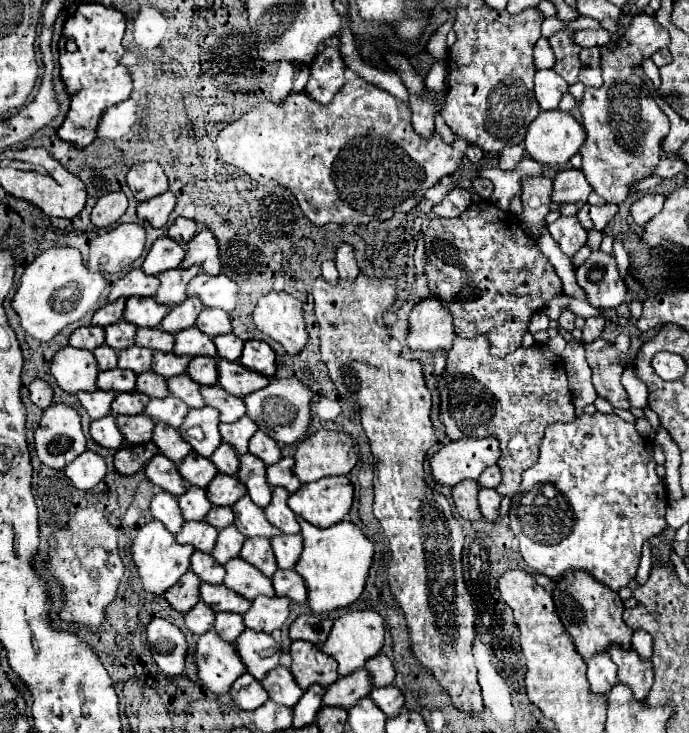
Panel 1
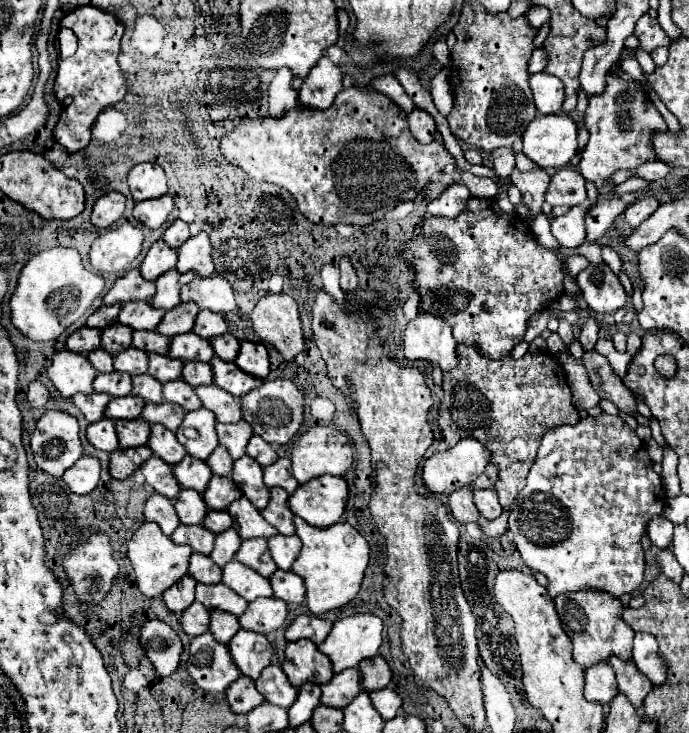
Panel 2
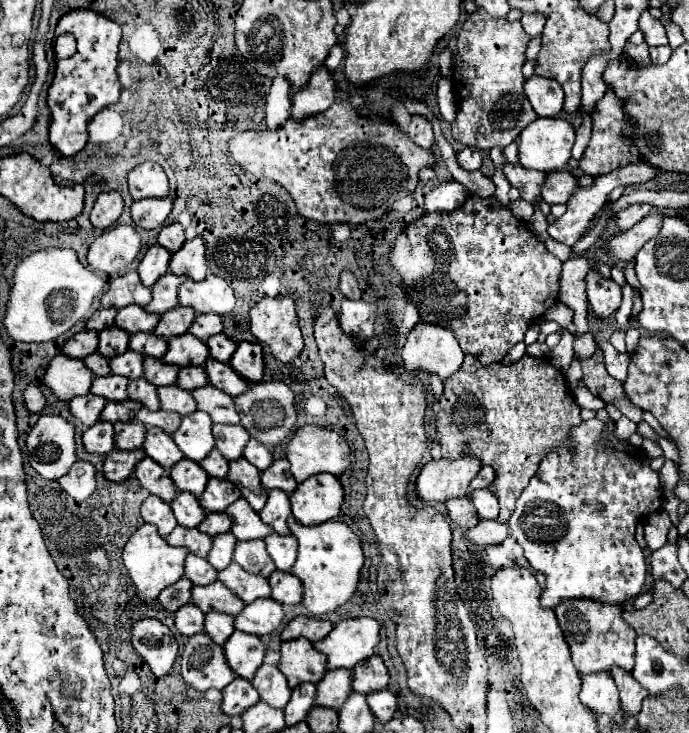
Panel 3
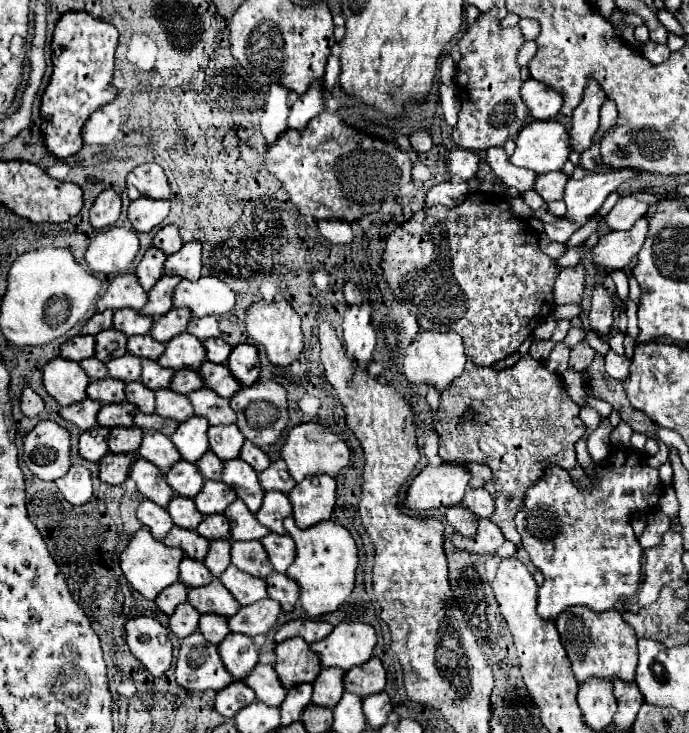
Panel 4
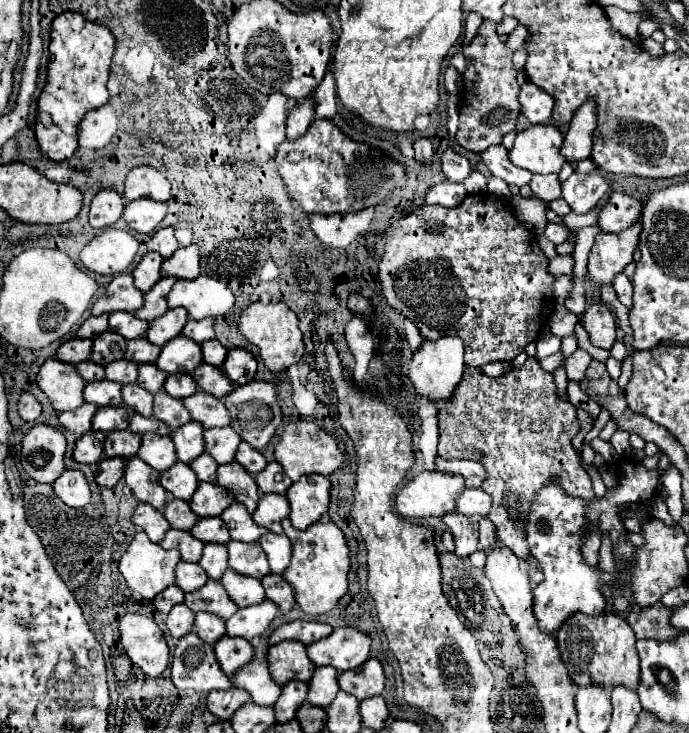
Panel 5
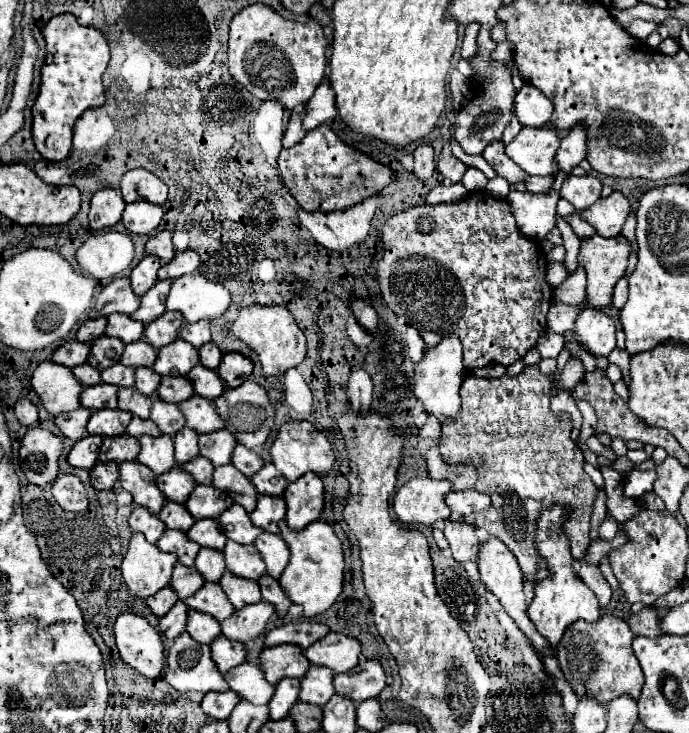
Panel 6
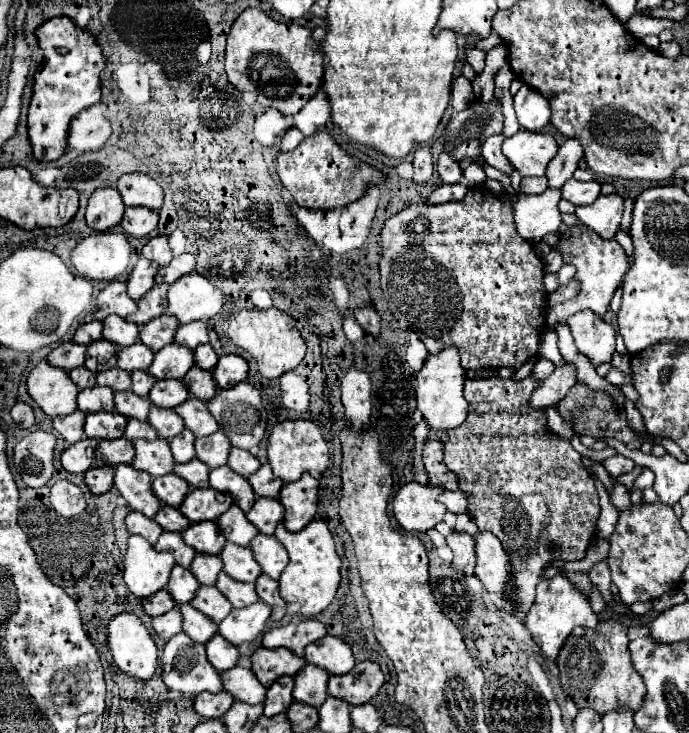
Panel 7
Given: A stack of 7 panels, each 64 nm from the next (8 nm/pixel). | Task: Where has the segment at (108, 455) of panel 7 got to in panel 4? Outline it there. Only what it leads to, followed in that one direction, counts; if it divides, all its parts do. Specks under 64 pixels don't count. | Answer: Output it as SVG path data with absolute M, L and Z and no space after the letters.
M112 428L110 430L110 438L108 438L108 446L110 452L116 454L124 454L124 452L136 452L140 448L140 440L142 440L142 430L140 428Z

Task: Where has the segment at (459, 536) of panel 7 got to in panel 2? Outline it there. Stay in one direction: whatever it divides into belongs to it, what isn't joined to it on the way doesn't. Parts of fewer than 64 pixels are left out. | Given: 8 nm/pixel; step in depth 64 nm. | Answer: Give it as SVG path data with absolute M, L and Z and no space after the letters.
M468 486L468 488L458 488L456 492L450 494L448 498L448 508L452 510L454 518L458 522L478 522L480 518L480 512L474 504L474 490Z

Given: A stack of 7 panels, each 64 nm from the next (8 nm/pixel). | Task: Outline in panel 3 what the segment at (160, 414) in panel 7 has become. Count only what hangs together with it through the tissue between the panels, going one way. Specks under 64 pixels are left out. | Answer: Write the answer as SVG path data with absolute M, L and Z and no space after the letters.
M176 384L160 386L158 396L160 396L160 408L164 410L174 410L182 416L192 414L196 410L196 400L192 400L192 394L184 392L184 388L176 388Z

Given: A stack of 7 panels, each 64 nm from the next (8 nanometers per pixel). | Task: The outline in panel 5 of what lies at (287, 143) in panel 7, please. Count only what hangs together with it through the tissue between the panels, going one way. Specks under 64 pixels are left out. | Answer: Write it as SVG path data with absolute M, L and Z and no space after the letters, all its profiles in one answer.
M308 96L308 100L298 102L298 104L290 110L288 122L286 122L286 138L288 138L288 140L294 140L294 138L302 136L302 134L308 130L310 122L314 120L314 108L316 108L314 98Z

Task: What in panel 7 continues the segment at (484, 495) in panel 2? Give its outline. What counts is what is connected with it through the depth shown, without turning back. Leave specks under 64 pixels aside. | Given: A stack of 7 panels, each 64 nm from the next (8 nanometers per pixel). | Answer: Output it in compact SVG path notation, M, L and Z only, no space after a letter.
M444 490L440 494L440 502L448 508L448 512L454 512L454 514L468 512L468 496L464 496L464 492L460 492L460 490L456 490L456 492Z

